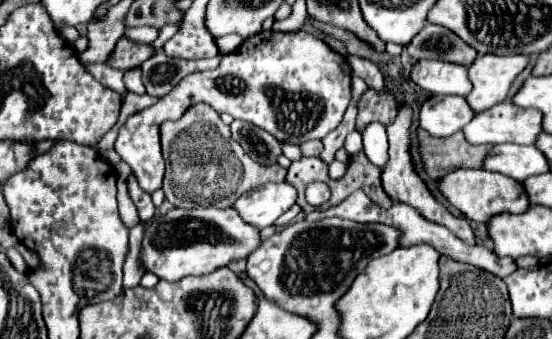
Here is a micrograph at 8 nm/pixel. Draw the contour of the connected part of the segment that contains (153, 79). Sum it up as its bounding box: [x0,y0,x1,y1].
[141,50,223,96]

